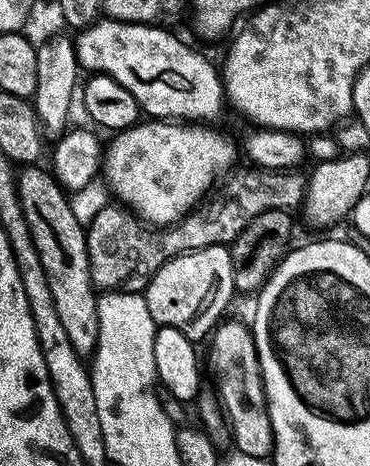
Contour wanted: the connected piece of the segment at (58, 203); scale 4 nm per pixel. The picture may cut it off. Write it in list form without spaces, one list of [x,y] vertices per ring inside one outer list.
[[[30,164],[21,169],[17,175],[19,199],[22,200],[26,222],[30,225],[34,246],[41,257],[42,268],[46,271],[58,316],[65,325],[74,350],[81,357],[90,358],[96,353],[100,325],[97,314],[99,297],[89,268],[87,229],[74,214],[64,188],[47,169],[44,171],[40,168],[39,165]]]

